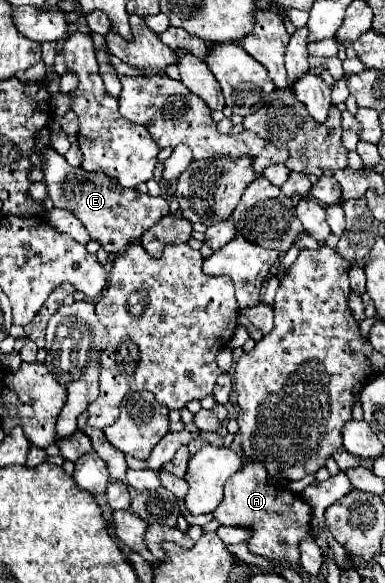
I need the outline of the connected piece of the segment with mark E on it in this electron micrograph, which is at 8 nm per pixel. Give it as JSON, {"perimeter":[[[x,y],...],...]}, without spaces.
{"perimeter":[[[46,148],[44,154],[44,182],[48,186],[50,200],[56,208],[70,210],[84,224],[90,234],[90,240],[100,242],[100,246],[110,254],[126,252],[132,244],[138,242],[138,238],[146,230],[150,230],[170,210],[166,198],[152,198],[150,194],[140,194],[138,190],[122,188],[116,178],[110,178],[104,172],[86,172],[84,168],[74,168],[54,148]]]}

